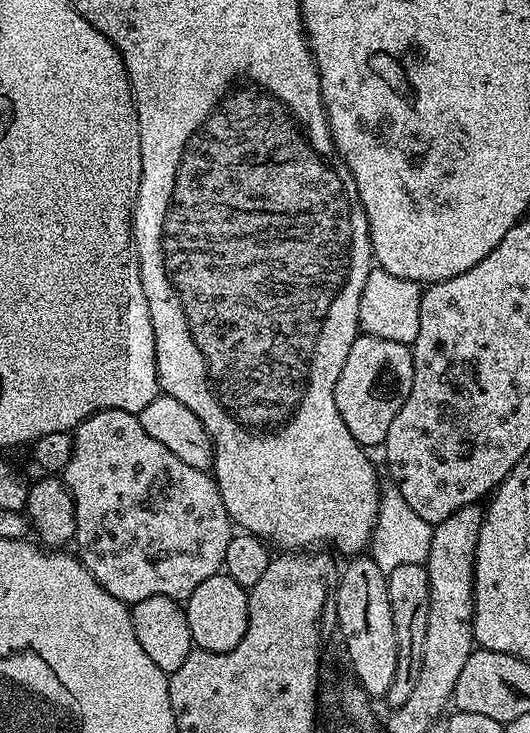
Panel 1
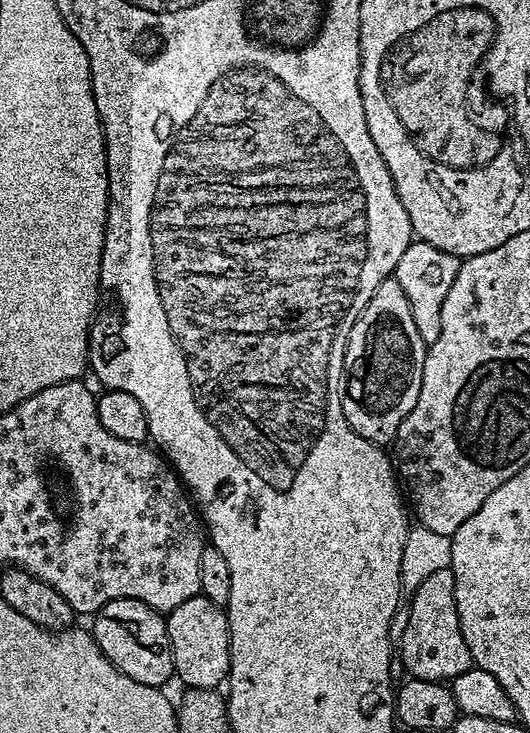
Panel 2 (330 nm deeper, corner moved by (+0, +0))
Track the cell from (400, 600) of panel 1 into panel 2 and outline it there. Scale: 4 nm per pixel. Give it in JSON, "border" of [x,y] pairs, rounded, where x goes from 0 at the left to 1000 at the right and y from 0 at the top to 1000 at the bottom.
{"border":[[[851,775],[811,783],[789,805],[774,813],[774,838],[760,842],[766,861],[751,881],[751,900],[762,915],[781,928],[849,930],[864,920],[892,910],[891,894],[872,870],[864,849],[864,827],[857,821],[857,783]]]}

